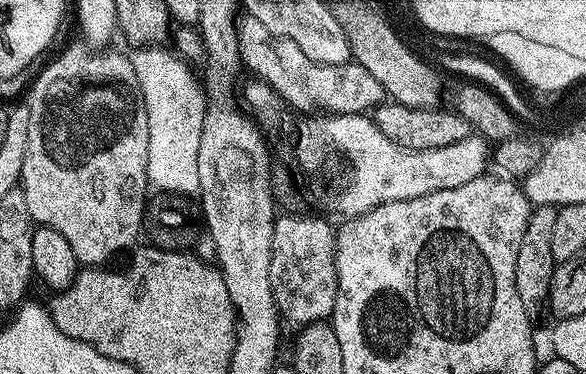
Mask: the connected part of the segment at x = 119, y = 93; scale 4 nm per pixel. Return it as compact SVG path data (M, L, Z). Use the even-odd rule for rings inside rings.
M79 45L62 51L45 70L41 69L27 91L30 124L26 160L22 160L18 186L24 191L33 223L59 232L70 244L81 267L100 268L111 263L108 261L122 253L136 237L141 237L146 199L150 194L150 128L142 88L127 53Z

